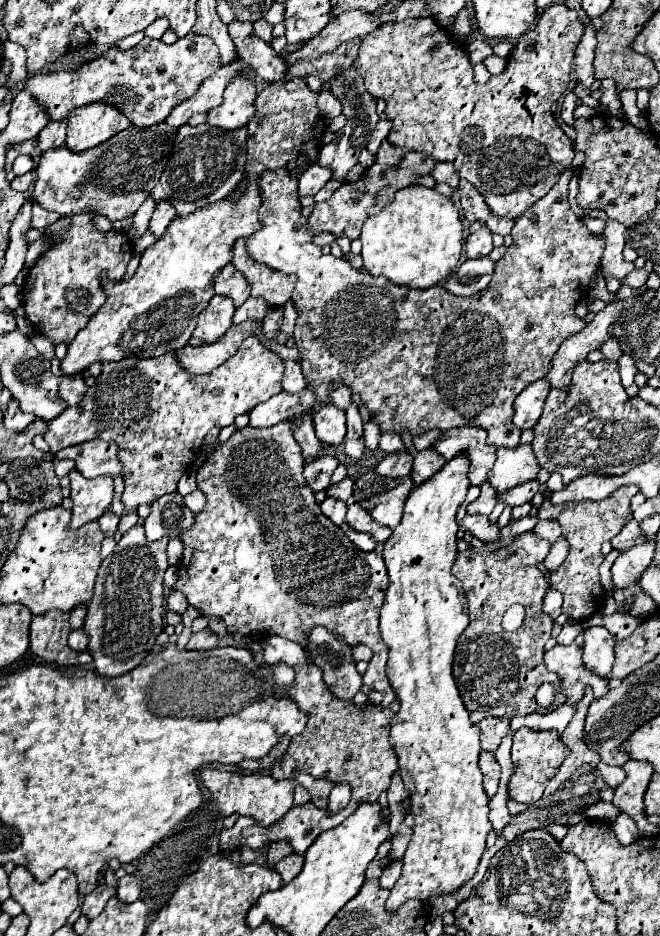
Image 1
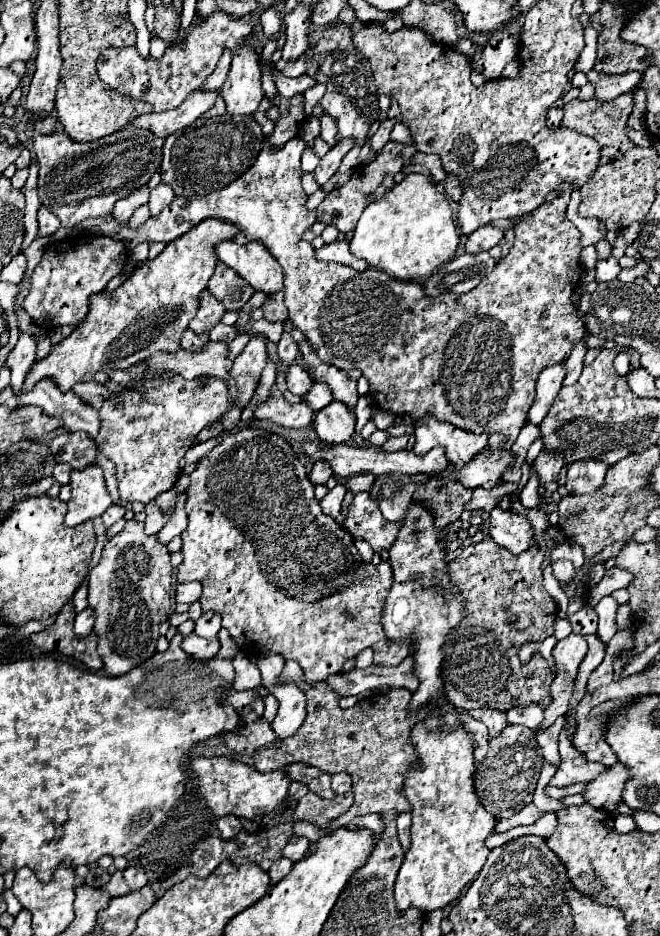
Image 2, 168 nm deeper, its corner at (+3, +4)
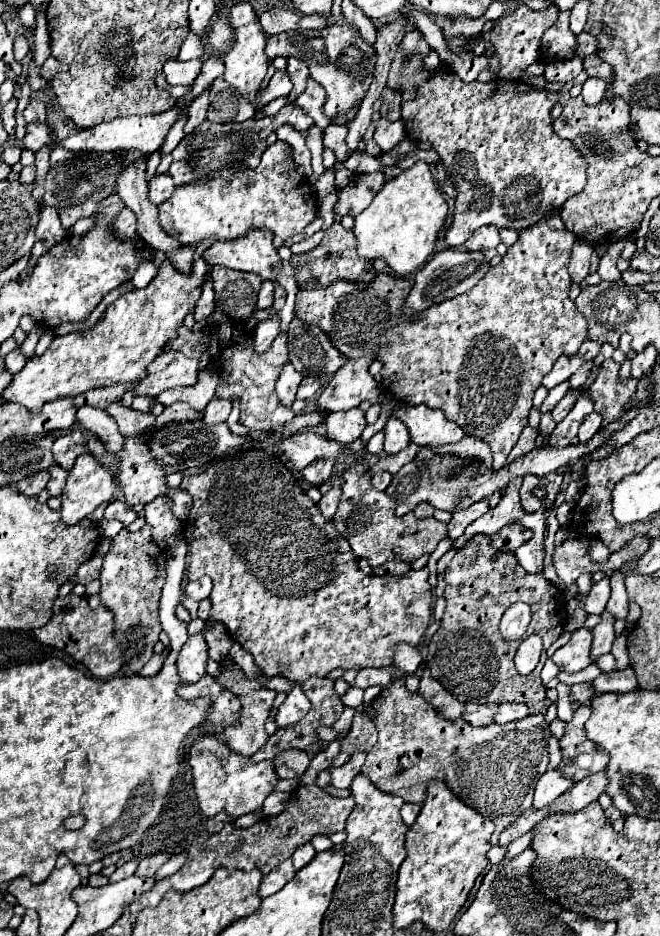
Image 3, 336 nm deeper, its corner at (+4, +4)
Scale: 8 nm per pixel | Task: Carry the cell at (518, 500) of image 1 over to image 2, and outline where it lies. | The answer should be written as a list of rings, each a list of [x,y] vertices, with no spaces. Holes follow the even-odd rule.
[[[512,482],[498,484],[492,490],[476,488],[474,494],[472,494],[472,500],[464,506],[464,510],[486,510],[486,512],[490,512],[494,506],[498,506],[498,502],[504,494],[516,496],[518,494],[518,484],[512,484]]]

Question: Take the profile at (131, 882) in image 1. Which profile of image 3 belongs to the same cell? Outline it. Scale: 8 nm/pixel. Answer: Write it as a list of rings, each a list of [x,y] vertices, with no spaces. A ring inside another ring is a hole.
[[[155,854],[155,856],[147,856],[139,862],[139,868],[135,870],[135,876],[139,878],[147,878],[147,876],[155,876],[155,872],[167,862],[169,854]]]

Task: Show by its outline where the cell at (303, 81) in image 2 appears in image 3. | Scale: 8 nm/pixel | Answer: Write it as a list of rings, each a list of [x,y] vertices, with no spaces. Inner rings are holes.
[[[311,78],[307,80],[307,88],[295,100],[295,104],[301,106],[315,120],[315,124],[319,128],[325,128],[331,122],[335,122],[335,124],[347,124],[355,116],[355,112],[349,112],[349,116],[341,116],[341,120],[329,120],[321,112],[323,102],[325,102],[325,88],[321,84],[317,84],[315,80],[311,80]]]

